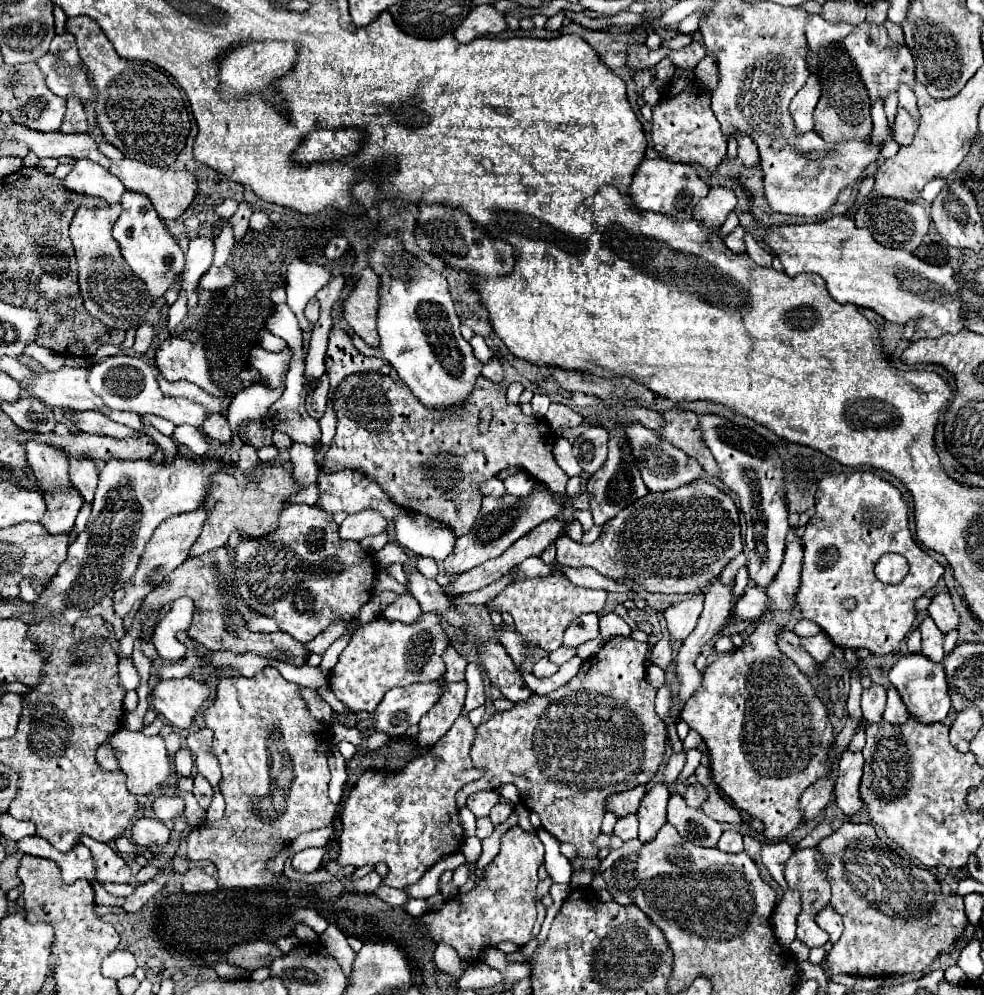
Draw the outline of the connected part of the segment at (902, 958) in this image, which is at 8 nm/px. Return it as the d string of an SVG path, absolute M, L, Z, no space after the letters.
M844 822L836 832L832 832L832 836L824 838L818 848L824 852L828 862L832 862L832 868L828 870L828 882L832 886L830 906L844 920L844 932L832 946L830 956L826 954L824 960L826 974L830 978L836 974L884 978L896 972L922 972L942 950L954 948L956 938L964 932L964 926L968 922L962 896L942 898L936 876L922 866L910 864L906 858L888 848L888 844L878 838L872 824Z

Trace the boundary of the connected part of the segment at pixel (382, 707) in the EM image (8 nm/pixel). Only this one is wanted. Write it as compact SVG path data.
M436 682L392 688L374 710L374 730L386 732L390 738L404 736L436 704L440 692L442 686Z

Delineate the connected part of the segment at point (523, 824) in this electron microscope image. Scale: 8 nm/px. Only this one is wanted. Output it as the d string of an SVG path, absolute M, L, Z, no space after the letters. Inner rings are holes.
M518 803L515 806L515 812L518 815L518 825L521 828L524 828L524 830L528 832L537 832L537 830L531 826L529 820L530 811L524 806L523 803Z

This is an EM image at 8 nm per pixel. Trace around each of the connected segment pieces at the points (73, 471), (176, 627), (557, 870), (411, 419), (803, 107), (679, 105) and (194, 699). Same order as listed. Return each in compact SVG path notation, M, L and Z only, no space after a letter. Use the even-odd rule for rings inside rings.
M72 460L70 462L70 480L86 502L94 500L94 492L98 486L98 474L96 474L96 466L92 460Z
M178 598L172 606L172 612L168 616L162 618L162 622L156 626L154 634L152 634L152 642L158 650L158 656L162 660L180 660L186 656L186 644L180 640L182 634L188 634L188 626L192 624L192 616L194 616L194 604L190 598Z
M538 828L538 838L540 838L540 842L546 848L544 866L546 866L548 876L554 882L566 882L566 884L570 884L572 868L570 868L570 860L566 856L562 856L562 852L560 852L560 842L550 832L546 832L544 828Z
M380 372L350 374L348 378L344 378L344 382L334 394L334 410L338 416L338 428L322 466L324 472L356 470L370 480L376 480L384 494L392 498L392 502L396 502L398 506L444 522L448 528L452 528L452 532L456 532L456 538L464 536L470 530L476 514L480 512L484 498L482 484L508 466L518 466L526 470L536 480L552 488L552 492L556 494L566 492L568 476L552 456L552 448L558 436L550 430L546 420L526 416L518 404L508 404L506 388L494 384L484 376L476 380L472 402L466 408L456 412L442 412L424 408L422 402L408 390L408 386L404 386L404 382L394 382L390 376L384 376ZM486 406L492 408L494 418L488 434L480 434L478 416L480 410Z
M812 74L790 102L790 114L792 114L794 126L796 126L796 134L814 130L812 110L816 108L818 98L820 98L820 84L818 84L816 74Z
M692 82L688 90L666 98L654 106L652 144L656 152L664 154L672 162L698 162L710 170L720 164L726 154L726 142L724 134L720 134L720 122L716 122L716 116L712 114L708 94L708 90Z
M194 678L182 680L162 680L152 690L152 706L154 710L168 720L176 728L188 728L200 710L200 706L210 696L206 684Z

